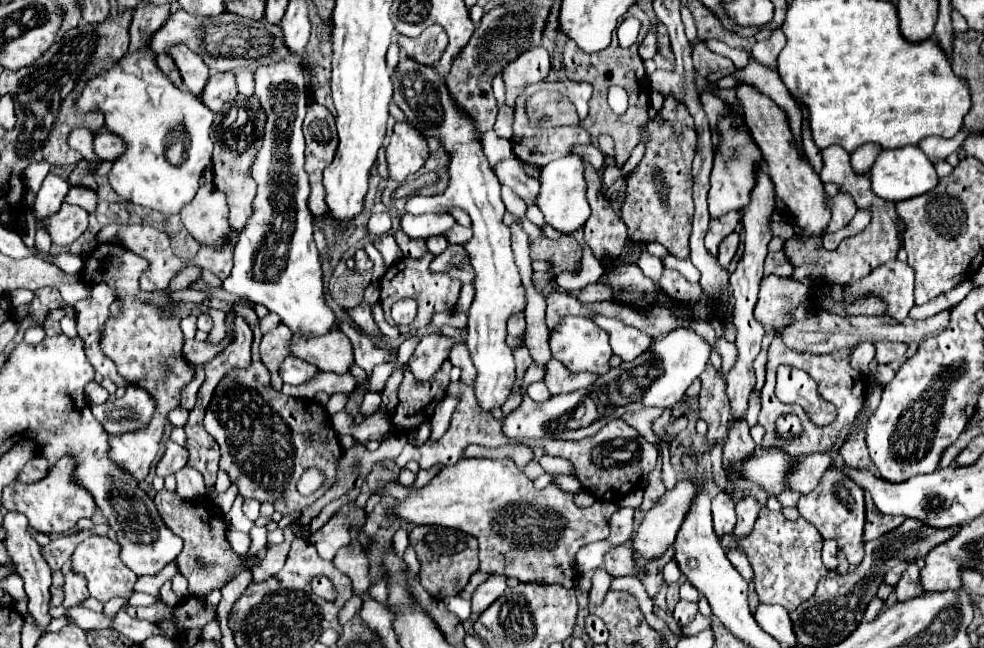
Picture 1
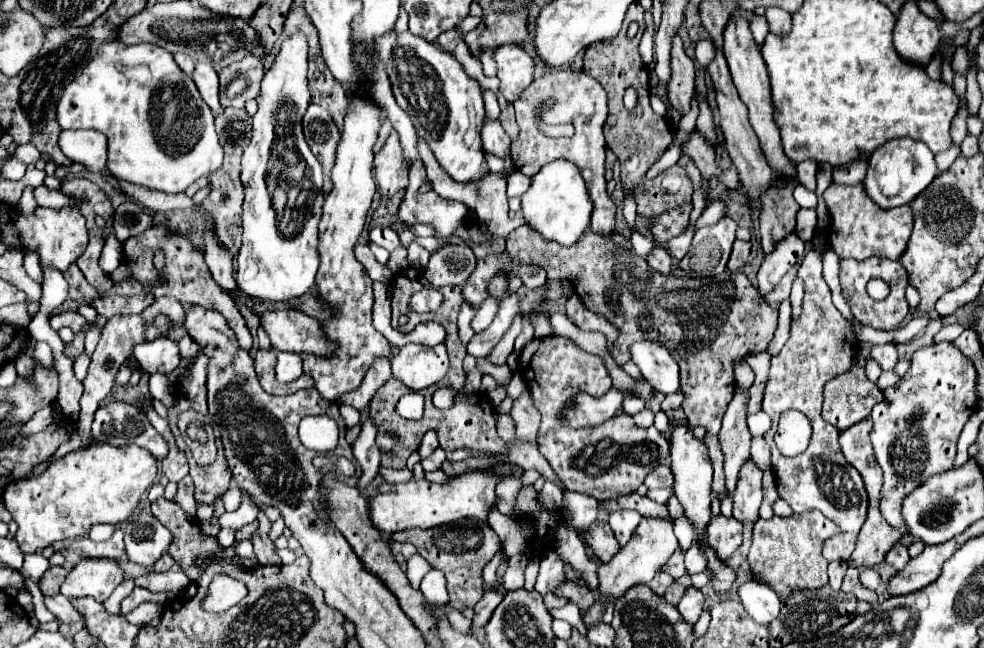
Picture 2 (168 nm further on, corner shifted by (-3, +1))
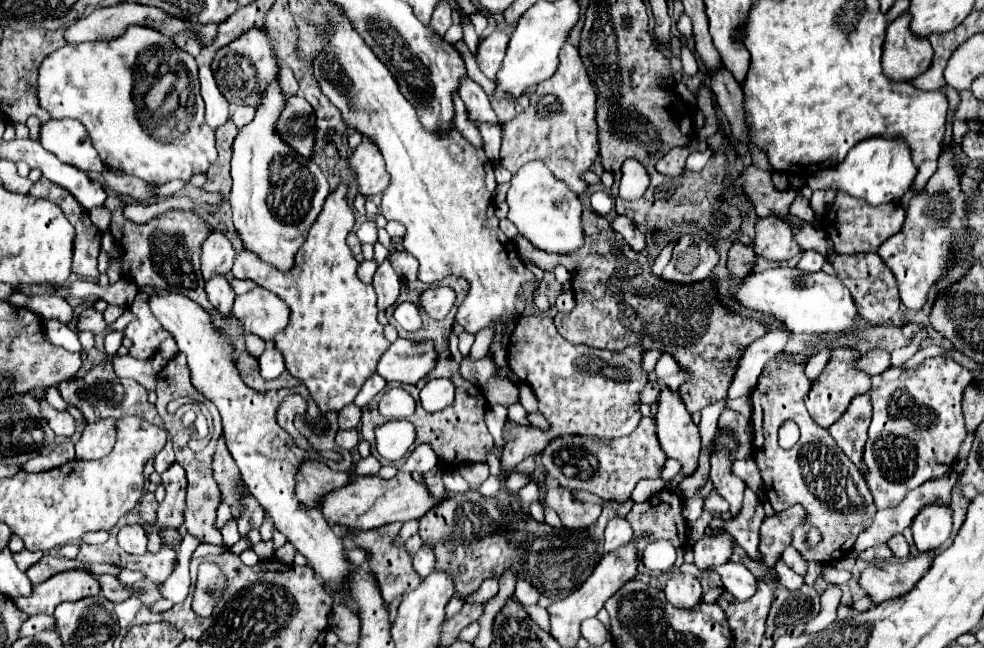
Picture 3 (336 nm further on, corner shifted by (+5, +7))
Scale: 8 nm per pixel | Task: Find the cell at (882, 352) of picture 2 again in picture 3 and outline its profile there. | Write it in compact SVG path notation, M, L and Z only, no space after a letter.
M871 348L859 358L859 368L871 376L883 374L889 368L889 364L891 364L891 356L883 348Z

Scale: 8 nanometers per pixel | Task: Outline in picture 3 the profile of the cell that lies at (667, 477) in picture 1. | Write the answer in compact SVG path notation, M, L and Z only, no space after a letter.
M529 316L519 318L517 326L509 338L509 368L513 372L528 372L526 383L537 396L537 404L543 410L545 420L549 422L547 430L535 426L520 426L507 420L503 426L505 440L505 456L501 460L501 468L507 470L531 454L539 454L551 440L565 434L581 434L581 436L599 436L599 438L620 438L629 436L633 428L637 428L642 418L639 410L639 394L647 384L647 374L641 370L641 354L639 346L627 346L621 352L597 350L585 344L567 342L557 330L549 316Z

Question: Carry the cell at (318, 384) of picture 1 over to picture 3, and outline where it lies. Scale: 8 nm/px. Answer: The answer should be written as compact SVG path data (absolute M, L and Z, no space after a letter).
M341 182L327 196L289 272L277 272L247 250L239 252L231 270L235 278L249 278L275 292L291 308L291 320L287 328L275 336L275 348L285 356L287 372L305 382L321 412L339 412L343 406L351 404L367 376L375 372L381 354L389 348L383 326L377 322L375 290L372 284L359 280L359 262L345 244L355 224L347 194L349 186Z

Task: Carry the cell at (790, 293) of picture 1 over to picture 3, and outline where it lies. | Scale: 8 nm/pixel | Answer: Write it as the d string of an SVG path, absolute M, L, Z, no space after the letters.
M767 216L757 220L755 224L755 240L753 240L753 250L757 256L763 256L765 260L771 262L781 262L797 256L801 248L793 240L789 224L775 216Z

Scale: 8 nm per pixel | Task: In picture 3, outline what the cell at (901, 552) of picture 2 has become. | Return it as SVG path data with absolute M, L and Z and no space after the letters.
M949 472L949 476L929 480L929 482L921 484L919 488L911 490L897 508L879 510L875 514L871 526L865 528L865 532L861 532L861 536L857 536L851 556L857 556L861 550L867 550L869 546L887 544L897 532L903 532L903 528L907 528L911 524L915 514L931 500L941 498L945 504L949 504L955 482L957 482L957 472Z

